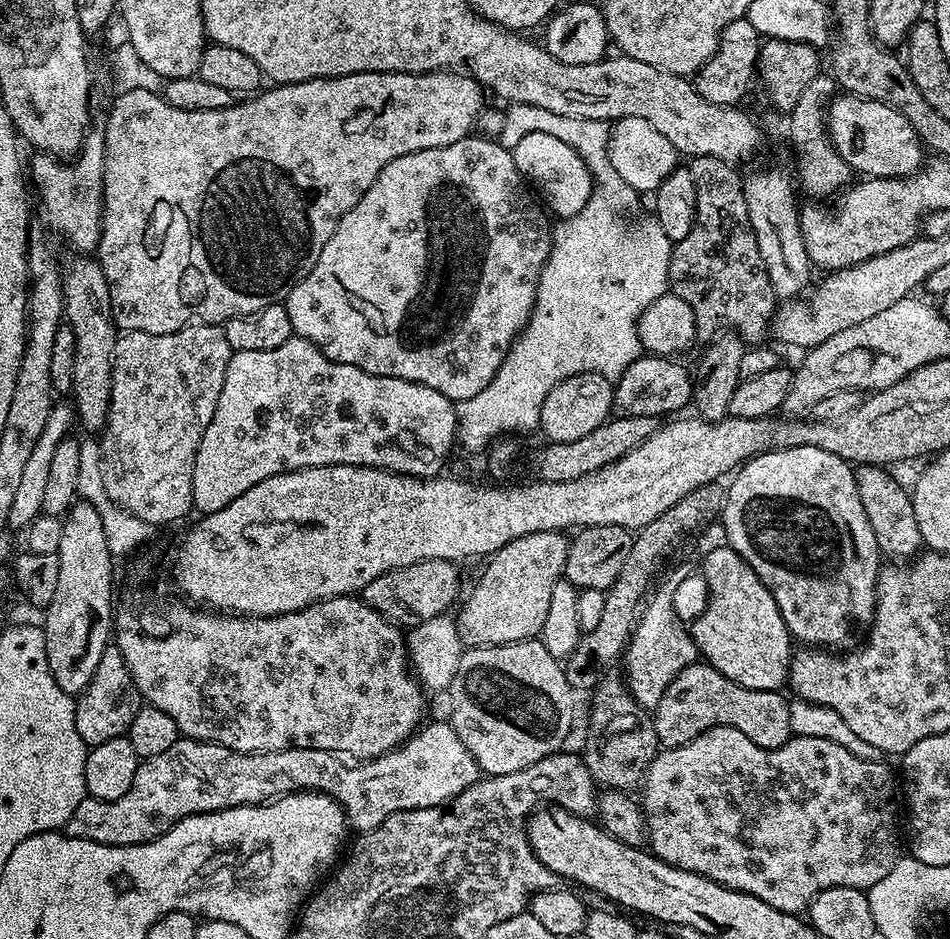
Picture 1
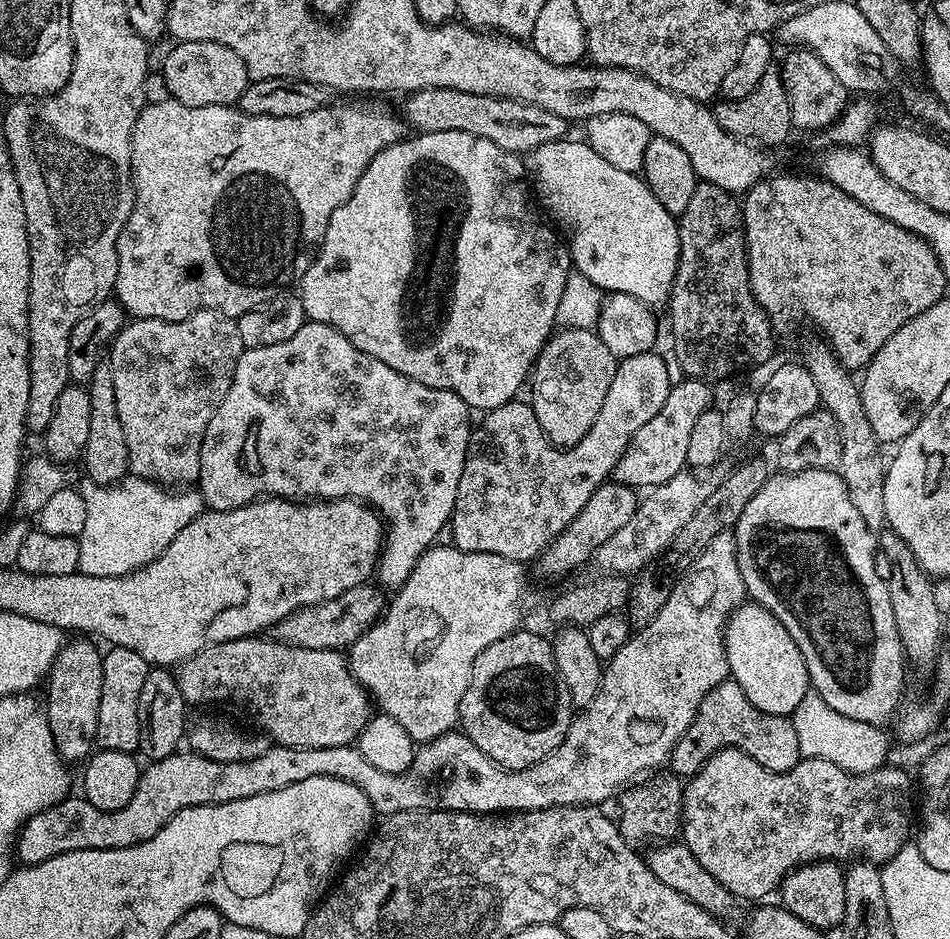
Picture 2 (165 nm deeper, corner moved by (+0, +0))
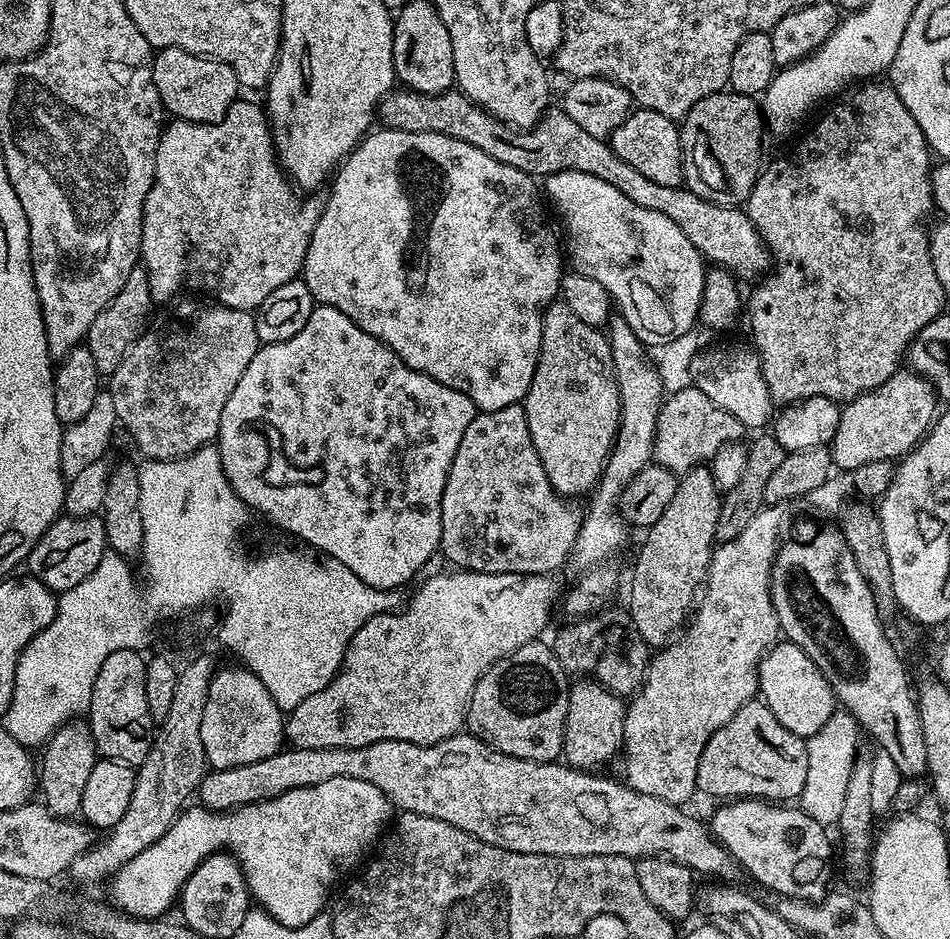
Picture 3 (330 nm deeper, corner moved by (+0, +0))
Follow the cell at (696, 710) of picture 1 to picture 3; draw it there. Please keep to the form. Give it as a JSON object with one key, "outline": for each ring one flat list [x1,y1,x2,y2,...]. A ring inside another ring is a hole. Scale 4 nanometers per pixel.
{"outline":[[753,698,746,702,706,742,702,758,698,758,697,793,717,796,717,801,733,798,759,798,769,802,792,802,800,797,806,786,807,743,790,734,774,714,770,714,764,701]]}

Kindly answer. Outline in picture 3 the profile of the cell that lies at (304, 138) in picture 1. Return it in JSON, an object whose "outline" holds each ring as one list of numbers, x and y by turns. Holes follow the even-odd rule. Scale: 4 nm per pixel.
{"outline":[[238,98,226,110,224,117,217,124,195,124,189,120,173,119,161,131,158,150,156,151,156,165,154,166,154,178,152,189,146,194,144,203,144,217,142,218,142,242,140,243,139,263,142,265,146,278,150,284,150,294,157,305,164,304,167,300,175,301,179,292,205,292,213,296,217,305,225,308,237,308,243,312,252,312,278,286,286,286,286,282,297,279,301,275,304,259,310,246,310,238,314,234,314,226,320,217,321,201,303,200,301,193,297,191,291,180,288,179,272,146,272,129,263,107,244,98]]}

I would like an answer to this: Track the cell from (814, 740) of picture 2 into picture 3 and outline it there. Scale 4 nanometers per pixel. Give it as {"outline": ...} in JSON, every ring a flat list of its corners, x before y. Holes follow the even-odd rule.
{"outline":[[837,710,806,743,806,786,798,798,798,806,814,822,825,826,839,825,842,801,846,799,846,786,850,783,850,770,854,770,856,752,862,747,861,731,856,719,847,710]]}

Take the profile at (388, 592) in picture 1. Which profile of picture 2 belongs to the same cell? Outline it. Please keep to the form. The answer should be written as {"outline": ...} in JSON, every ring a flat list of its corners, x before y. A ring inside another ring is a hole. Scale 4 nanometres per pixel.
{"outline":[[365,582,346,590,337,600,327,600,321,604,315,604,309,608,300,608,286,619,279,620,270,629,271,639,277,640,279,644,290,646,302,646,310,650,347,650,352,643,376,620,380,619,385,607,386,596,379,587],[384,595,384,596,383,596]]}

